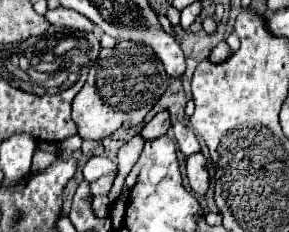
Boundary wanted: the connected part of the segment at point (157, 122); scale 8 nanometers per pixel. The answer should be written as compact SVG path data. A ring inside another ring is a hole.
M162 110L162 112L158 112L158 114L156 114L156 116L142 128L140 134L144 136L144 140L158 138L158 136L166 134L168 126L170 126L170 114L168 114L168 110Z

